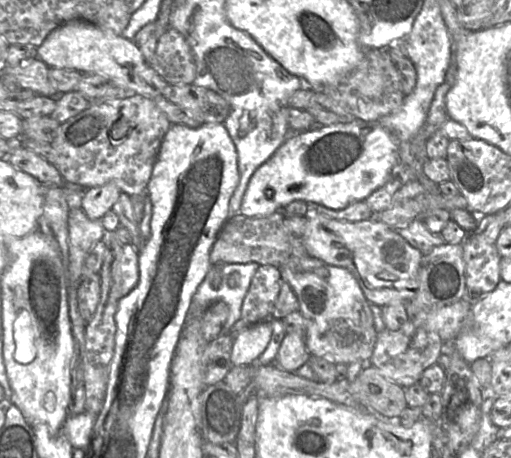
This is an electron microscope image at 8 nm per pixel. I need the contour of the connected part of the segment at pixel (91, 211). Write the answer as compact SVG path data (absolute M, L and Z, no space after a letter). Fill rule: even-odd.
M114 183L86 189L81 203L81 209L89 219L101 220L112 209L122 191Z

